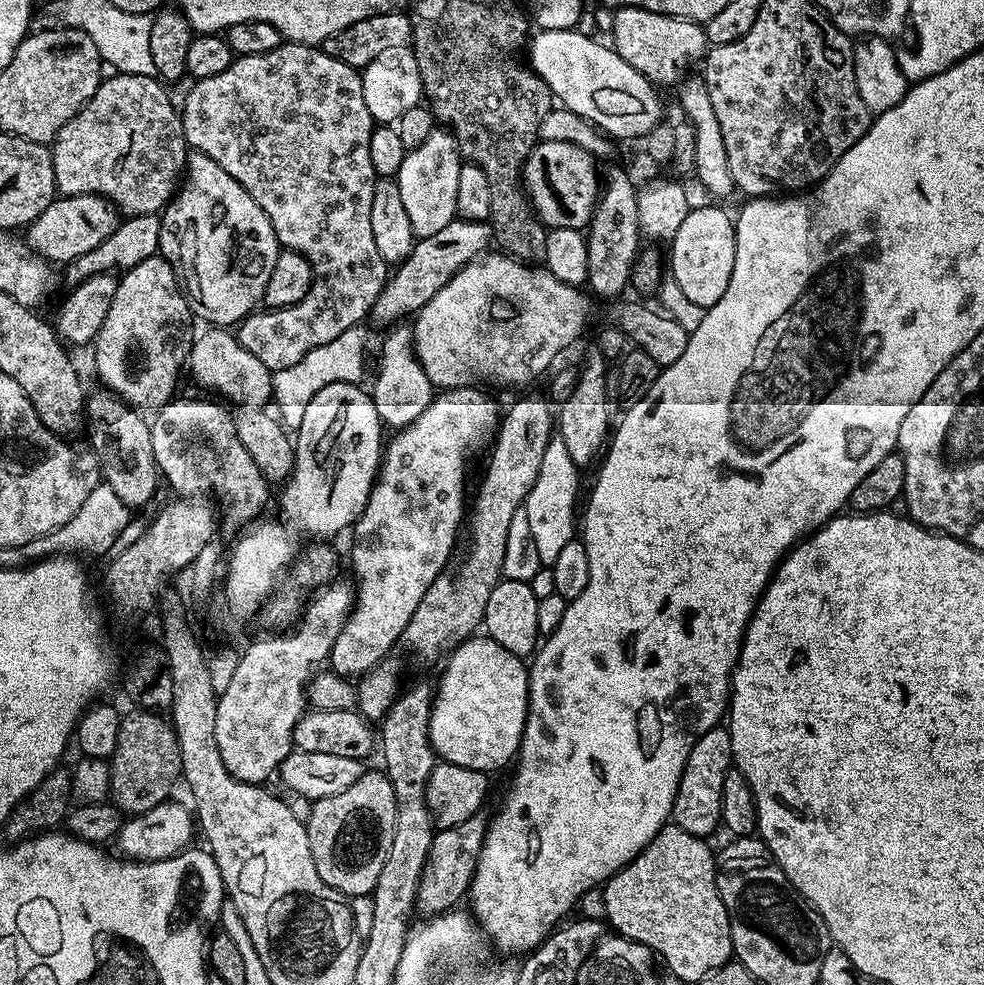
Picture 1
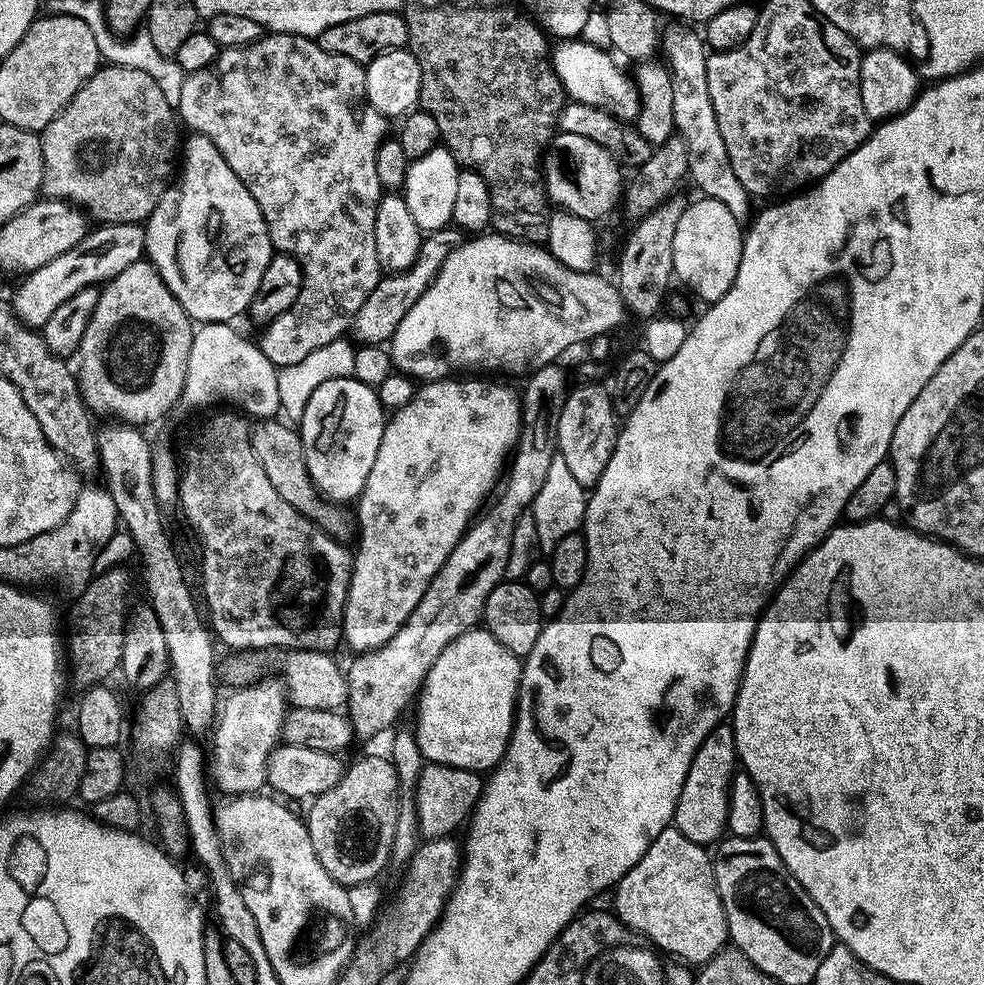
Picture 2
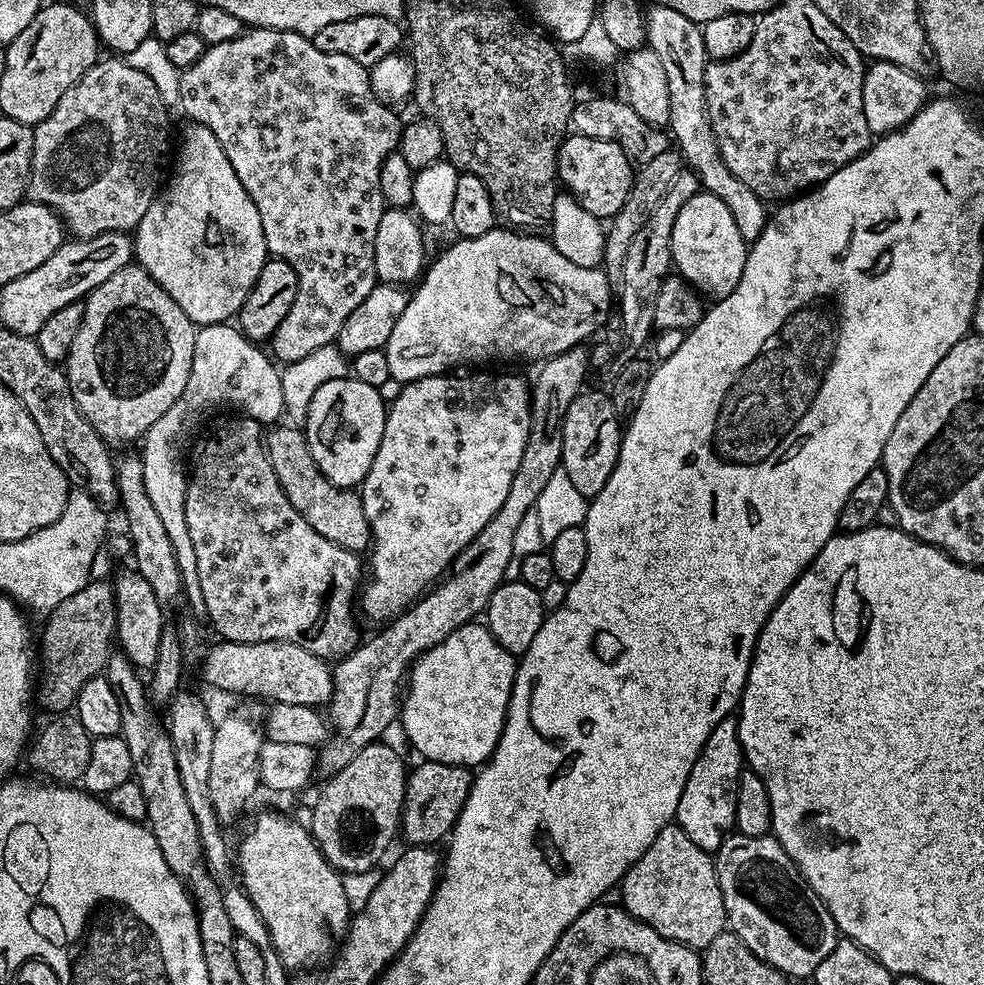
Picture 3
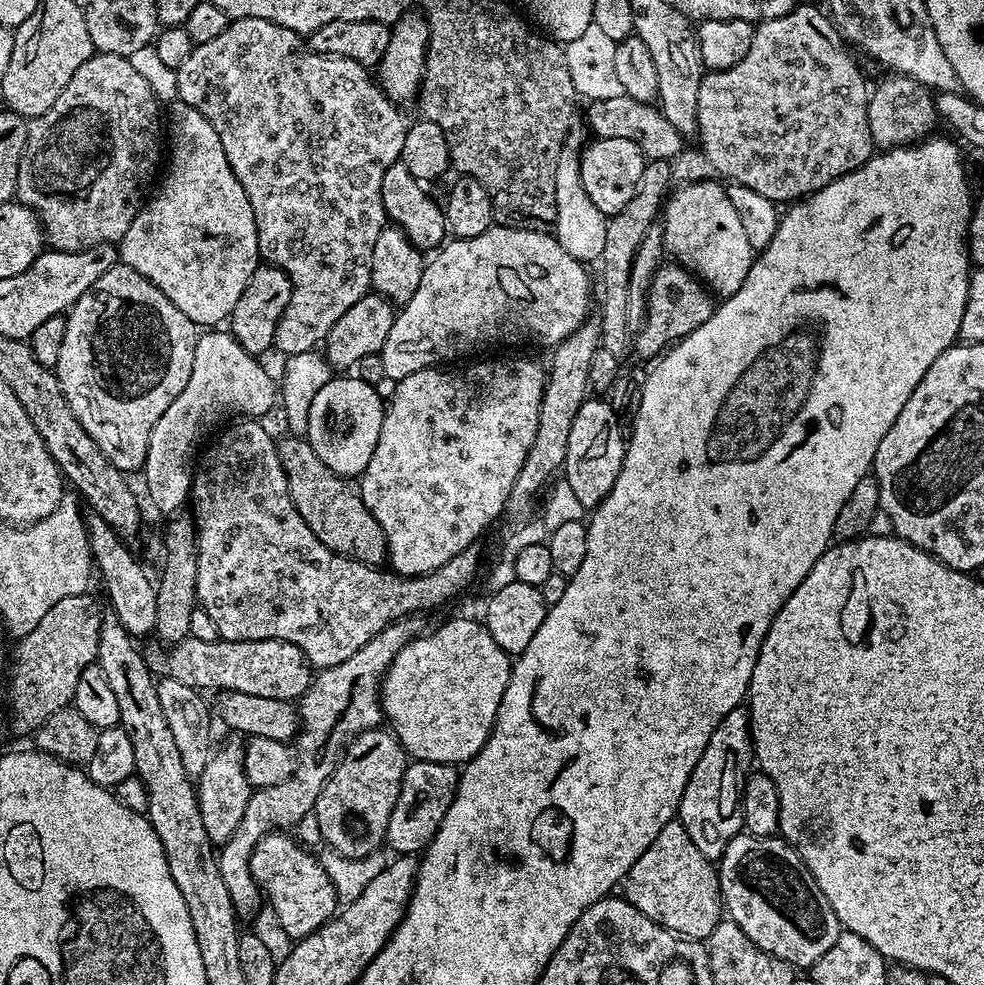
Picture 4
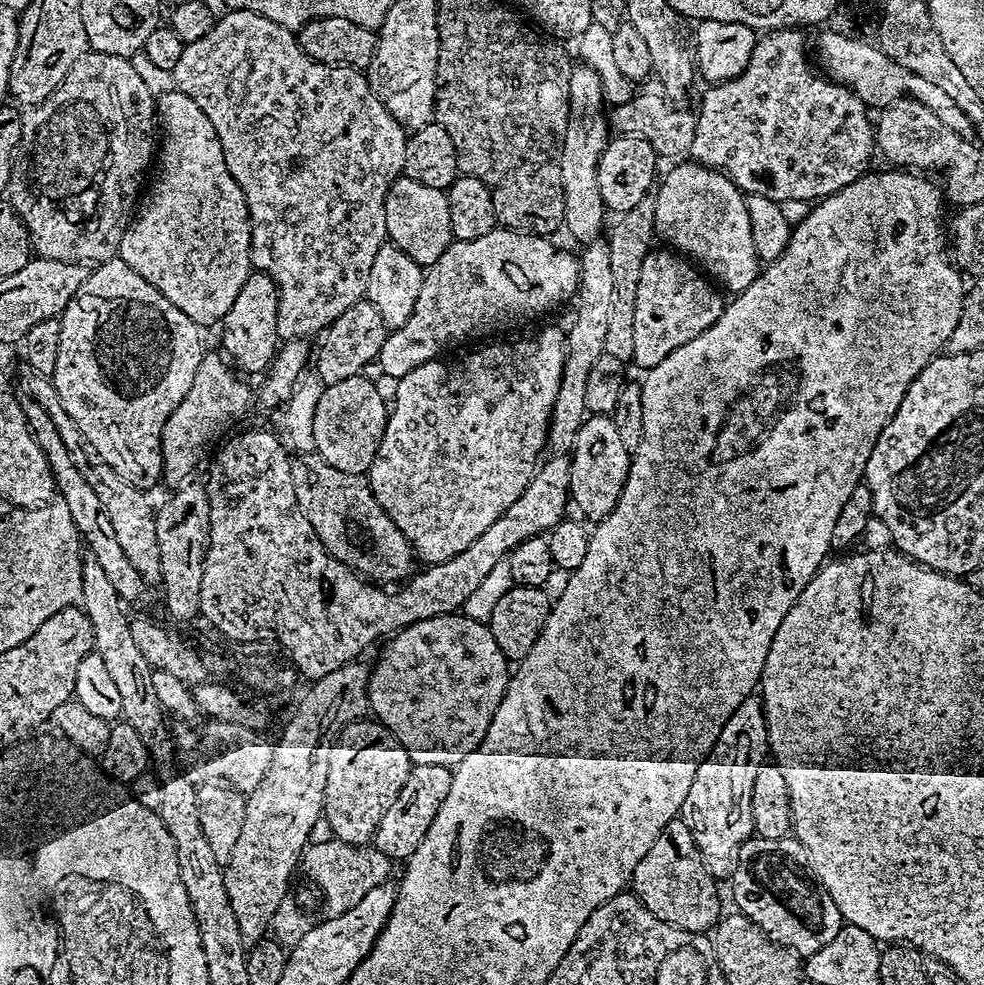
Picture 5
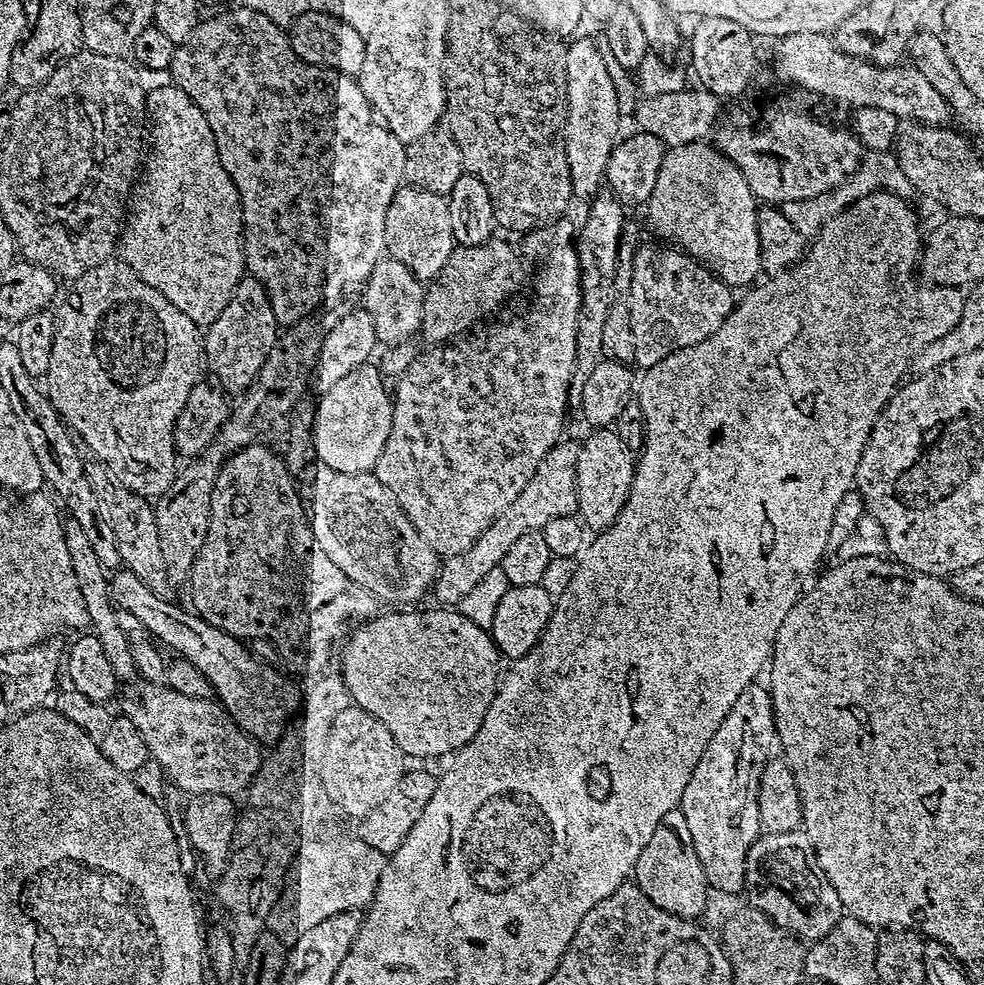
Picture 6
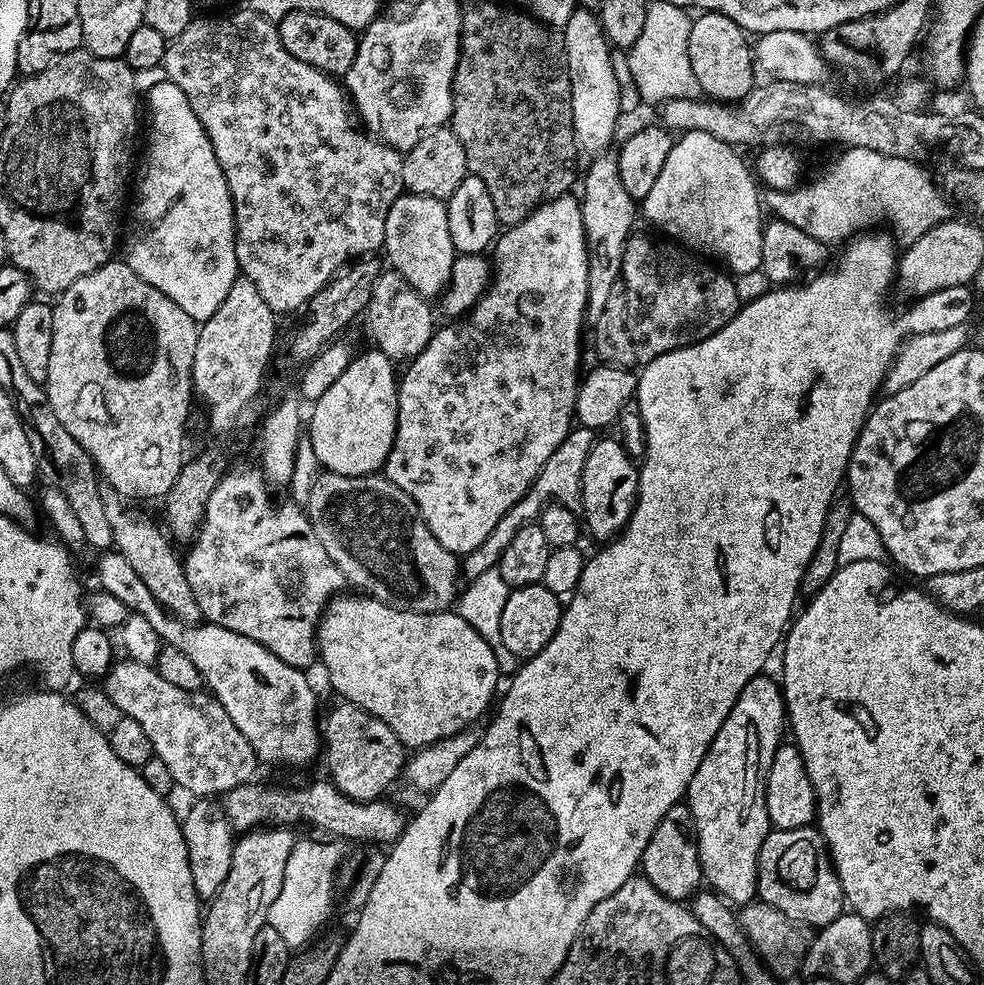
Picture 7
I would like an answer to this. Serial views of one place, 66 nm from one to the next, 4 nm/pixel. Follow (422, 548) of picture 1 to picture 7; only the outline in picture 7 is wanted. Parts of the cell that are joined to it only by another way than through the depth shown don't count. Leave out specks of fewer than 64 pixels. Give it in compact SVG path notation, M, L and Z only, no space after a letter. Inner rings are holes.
M569 194L569 195L566 195L566 196L559 196L559 197L558 197L558 198L554 198L554 199L553 199L553 200L545 200L545 201L544 201L544 203L543 203L543 204L540 204L540 205L539 205L539 206L537 206L537 208L536 208L536 209L535 209L535 210L533 210L533 211L532 211L532 212L531 212L531 213L530 213L530 214L529 214L529 215L528 215L528 217L526 217L526 219L524 219L524 220L523 220L523 221L522 221L522 222L518 222L518 223L517 223L517 224L514 224L514 225L511 225L511 227L509 227L509 228L508 228L508 229L507 229L507 230L504 230L504 231L501 231L501 232L500 232L500 233L499 233L499 236L498 236L498 239L497 239L497 240L496 240L496 241L495 241L495 244L494 244L494 253L495 253L495 252L496 252L496 264L495 264L495 260L494 260L494 267L493 267L493 268L492 268L492 269L491 269L491 272L490 272L490 279L489 279L489 282L488 282L488 286L487 286L487 288L485 288L485 290L484 290L484 294L483 294L483 296L481 296L481 297L480 297L480 300L479 300L479 302L478 302L478 303L477 303L477 304L476 304L476 305L475 305L475 306L474 306L474 307L473 307L473 308L471 308L471 309L470 309L470 311L468 311L468 312L467 312L467 314L466 314L466 315L465 315L465 316L464 316L464 317L463 317L463 318L456 318L456 319L453 319L453 320L452 320L452 321L451 321L451 322L448 322L448 325L446 325L446 326L445 326L445 328L440 328L440 327L437 327L437 328L436 328L436 329L435 329L435 331L433 331L433 334L432 334L432 337L431 337L431 338L430 338L430 342L429 342L429 343L428 343L428 345L427 345L427 346L426 346L426 350L422 350L422 351L421 351L421 352L420 352L420 353L419 353L419 354L418 354L418 355L417 355L417 356L416 356L416 357L415 357L415 358L413 358L413 359L412 359L412 361L411 361L411 362L410 362L410 363L409 363L409 364L408 364L408 365L407 365L407 367L405 367L405 368L408 368L408 369L406 369L406 370L405 370L405 372L402 372L402 375L401 375L401 376L400 376L400 377L399 377L399 380L398 380L398 391L397 391L397 394L396 394L396 437L395 437L395 438L393 438L393 439L392 439L392 449L391 449L391 450L389 450L389 451L388 451L388 456L387 456L387 458L385 458L385 459L384 459L384 467L383 467L383 469L382 469L382 472L383 472L383 475L385 475L385 476L387 476L387 477L388 477L388 480L389 480L389 481L390 481L390 482L394 482L394 486L398 486L398 487L399 487L399 488L400 488L400 489L401 489L401 490L402 490L402 491L403 491L403 492L405 492L405 494L407 494L407 496L409 496L409 498L410 498L410 499L411 499L411 500L413 500L413 502L415 502L415 504L416 504L416 505L417 505L417 506L418 506L418 510L419 510L419 511L420 511L420 516L421 516L421 517L422 517L422 518L423 518L423 519L424 519L424 521L425 521L425 522L426 522L426 526L430 526L430 534L434 534L434 538L438 538L438 542L442 542L442 546L446 546L446 550L450 550L450 551L451 551L451 552L455 552L455 553L456 553L456 555L457 555L457 557L460 557L460 558L463 558L463 557L464 557L464 555L466 555L466 554L467 554L467 552L469 552L469 551L470 551L470 550L474 550L474 549L475 549L475 548L477 548L477 547L478 547L478 546L482 546L482 542L486 542L486 538L487 538L487 537L488 537L488 536L489 536L489 535L490 535L490 534L491 534L491 533L492 533L492 531L493 531L493 530L494 530L494 526L498 526L498 518L502 518L502 514L506 514L506 510L510 510L510 506L514 506L514 505L515 505L515 504L516 504L516 503L517 503L517 502L518 502L518 501L520 501L520 499L521 499L521 498L523 498L523 496L524 496L524 495L525 495L525 494L526 494L526 490L527 490L527 489L528 489L528 488L529 488L529 487L530 487L530 485L532 485L532 484L533 484L533 483L534 483L534 482L535 482L535 481L536 481L536 476L537 476L537 474L539 474L539 473L540 473L540 471L541 471L541 470L542 470L542 466L546 466L546 458L550 458L550 454L554 454L554 450L558 450L558 446L559 446L559 445L560 445L560 443L561 443L561 442L562 442L562 438L566 438L566 434L567 434L567 433L568 433L568 432L569 432L569 431L570 431L570 430L571 430L571 428L572 428L572 427L573 427L573 426L574 426L574 413L575 413L575 411L576 411L576 389L577 389L577 387L578 387L578 385L579 385L579 383L580 383L580 381L581 381L581 379L582 379L582 367L581 367L581 368L580 368L580 335L582 335L582 334L583 334L583 332L584 332L584 335L585 335L585 332L586 332L586 313L587 313L587 310L588 310L588 307L587 307L587 306L586 306L586 298L587 298L587 297L588 297L588 257L589 257L589 255L590 255L590 249L589 249L589 247L588 247L588 235L587 235L587 234L586 234L586 230L585 230L585 229L584 229L584 214L583 214L583 210L582 210L582 208L581 208L581 205L582 205L582 204L581 204L581 201L580 201L580 200L579 200L579 199L577 199L577 197L576 197L576 200L575 200L575 198L574 198L574 197L575 197L575 195L572 195L572 194Z

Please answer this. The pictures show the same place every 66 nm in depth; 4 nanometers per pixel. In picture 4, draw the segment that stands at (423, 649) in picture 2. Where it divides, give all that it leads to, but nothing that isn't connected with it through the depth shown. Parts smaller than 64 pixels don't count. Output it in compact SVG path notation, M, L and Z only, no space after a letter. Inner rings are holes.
M589 318L582 326L578 326L578 330L574 330L574 334L570 334L561 344L551 349L552 365L549 363L546 368L546 383L538 416L538 434L534 436L534 446L530 446L530 454L526 456L526 462L508 495L506 508L509 513L512 511L516 516L522 515L531 506L532 499L540 491L543 493L553 477L563 469L566 445L570 443L570 426L574 426L578 410L589 399L590 361L599 348L600 322L599 319ZM405 618L387 624L381 632L370 638L370 642L366 642L366 646L362 646L362 650L358 650L358 654L350 654L350 658L346 658L346 662L338 662L338 666L330 666L317 671L311 686L299 698L300 733L294 744L294 752L298 759L292 775L269 788L258 788L253 791L250 802L246 802L246 814L242 814L242 822L238 822L238 830L234 830L234 834L218 852L222 882L226 882L226 890L230 890L232 905L236 907L241 917L254 915L260 908L260 900L262 904L260 883L252 872L252 852L269 832L292 830L288 828L294 827L303 816L311 817L316 807L318 794L322 794L326 782L334 774L336 765L340 763L352 739L360 732L369 732L371 728L381 727L385 714L380 702L380 685L384 683L384 675L388 673L388 667L392 665L394 658L402 650L402 646L416 639L421 631L420 622L416 618Z

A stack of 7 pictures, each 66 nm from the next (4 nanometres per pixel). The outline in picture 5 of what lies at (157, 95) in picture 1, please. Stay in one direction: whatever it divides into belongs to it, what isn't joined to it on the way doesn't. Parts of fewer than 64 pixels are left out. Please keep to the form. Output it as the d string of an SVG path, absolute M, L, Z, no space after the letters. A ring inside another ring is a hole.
M91 50L84 52L82 58L78 58L78 62L74 62L74 66L70 66L66 78L62 78L60 85L41 104L31 105L20 117L20 141L16 147L16 153L12 155L12 169L8 179L6 202L26 226L31 251L37 257L66 262L67 264L88 264L89 262L103 262L113 259L120 251L122 234L126 234L126 230L134 219L138 201L141 199L140 183L143 182L144 175L148 172L148 167L151 164L153 167L154 157L157 152L156 96L146 88L145 83L142 82L141 75L134 70L131 59L126 56L102 54Z

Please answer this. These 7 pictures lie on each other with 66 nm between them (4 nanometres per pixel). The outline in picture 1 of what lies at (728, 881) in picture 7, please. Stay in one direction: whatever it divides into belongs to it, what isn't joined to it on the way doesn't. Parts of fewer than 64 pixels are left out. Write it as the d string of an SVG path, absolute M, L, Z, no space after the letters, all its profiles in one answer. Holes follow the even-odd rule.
M717 726L696 737L686 758L682 778L678 782L678 794L674 798L671 819L675 827L686 830L686 834L701 838L708 838L716 827L721 827L722 782L726 782L726 774L733 764L732 735L728 733L727 727Z

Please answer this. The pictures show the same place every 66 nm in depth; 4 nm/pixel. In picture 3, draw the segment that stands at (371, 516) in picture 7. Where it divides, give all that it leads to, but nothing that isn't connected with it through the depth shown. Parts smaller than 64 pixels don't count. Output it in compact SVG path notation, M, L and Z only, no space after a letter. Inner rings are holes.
M276 426L267 433L266 447L270 464L274 466L274 474L278 474L278 482L290 498L294 510L322 534L330 542L342 546L346 550L360 554L369 547L372 540L372 531L368 525L368 519L364 513L364 507L360 501L359 491L332 484L318 470L316 459L310 454L308 437L299 427Z

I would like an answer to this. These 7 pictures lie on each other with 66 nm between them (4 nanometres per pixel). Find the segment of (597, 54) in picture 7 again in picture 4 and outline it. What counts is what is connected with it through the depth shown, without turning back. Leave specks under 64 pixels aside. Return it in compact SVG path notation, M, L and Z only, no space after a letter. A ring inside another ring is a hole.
M579 126L573 127L569 131L568 137L564 140L562 154L558 162L558 174L554 178L554 190L556 191L556 223L554 225L554 235L557 242L576 260L581 262L599 261L602 254L602 246L606 246L606 226L608 217L594 206L590 200L590 194L586 192L586 186L582 182L580 173L580 157L582 149L585 147L585 129Z

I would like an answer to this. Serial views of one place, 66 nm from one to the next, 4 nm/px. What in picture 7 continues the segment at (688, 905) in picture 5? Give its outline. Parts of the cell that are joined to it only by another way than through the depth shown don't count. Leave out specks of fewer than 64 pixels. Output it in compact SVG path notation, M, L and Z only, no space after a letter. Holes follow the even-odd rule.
M687 803L670 806L670 810L662 814L662 822L658 822L654 834L650 834L650 842L646 842L646 850L640 856L639 867L644 879L651 882L654 890L671 900L687 901L701 887L700 855L696 849L692 811Z

